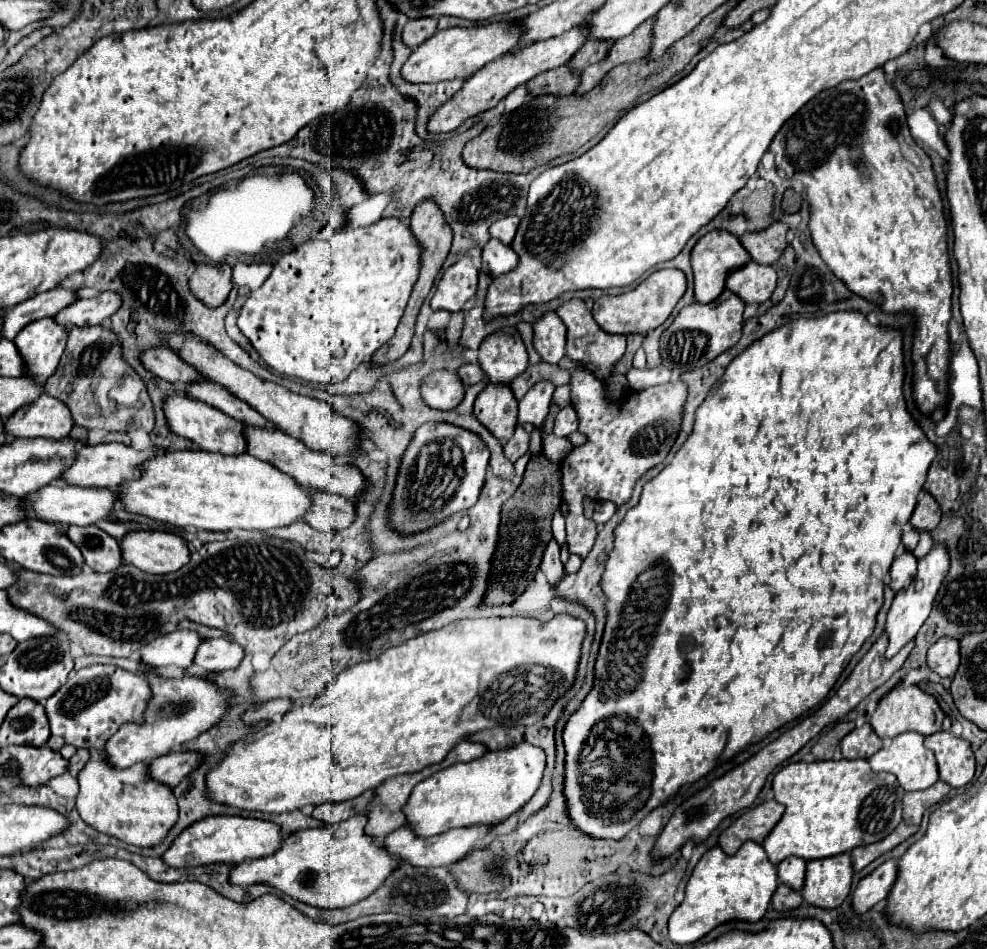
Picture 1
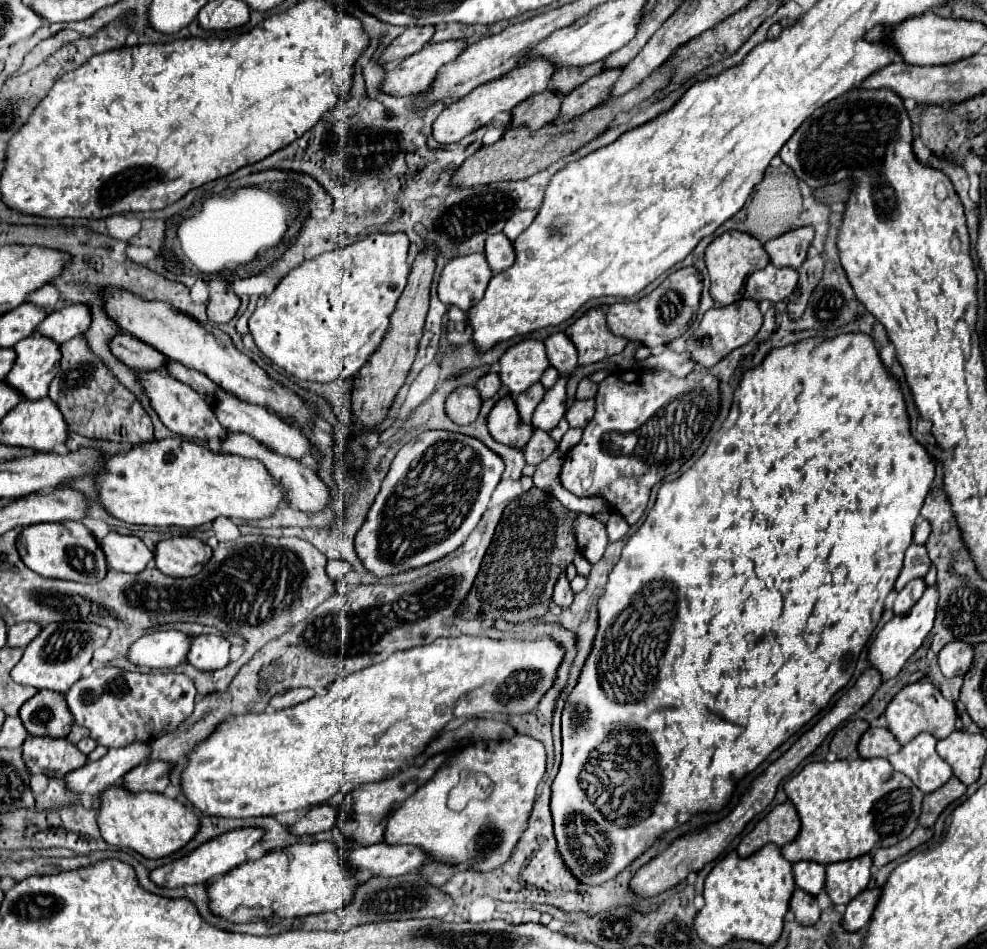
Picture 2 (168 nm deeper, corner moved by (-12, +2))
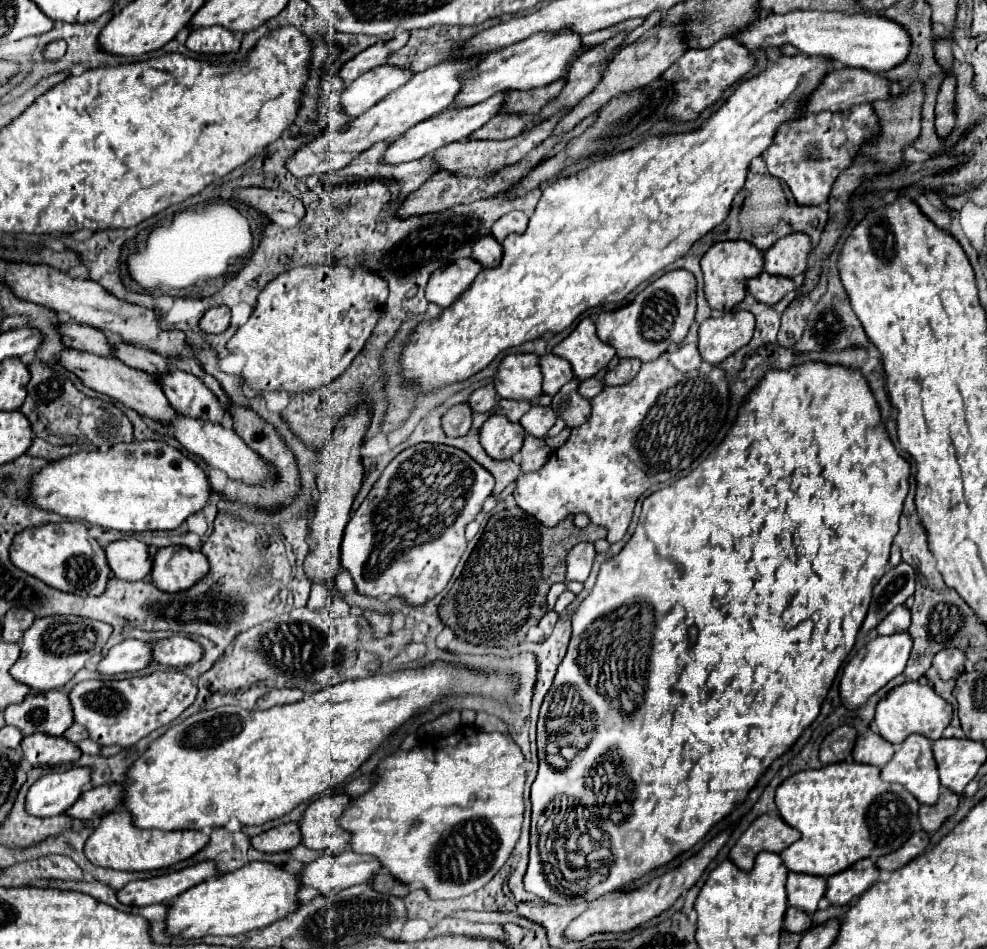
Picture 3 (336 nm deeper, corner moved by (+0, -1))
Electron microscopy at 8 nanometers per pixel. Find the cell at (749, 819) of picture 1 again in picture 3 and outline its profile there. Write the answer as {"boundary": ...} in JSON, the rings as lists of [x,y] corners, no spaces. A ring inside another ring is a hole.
{"boundary":[[[762,814],[750,824],[750,828],[734,844],[734,848],[730,850],[730,860],[738,868],[748,872],[758,852],[762,850],[782,852],[784,848],[794,844],[798,838],[800,838],[800,832],[788,826],[780,816]]]}

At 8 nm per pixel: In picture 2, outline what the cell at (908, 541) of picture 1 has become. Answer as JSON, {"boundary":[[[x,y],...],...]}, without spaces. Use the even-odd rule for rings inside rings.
{"boundary":[[[910,545],[908,551],[906,551],[906,559],[904,559],[904,567],[900,571],[900,577],[896,579],[896,585],[894,589],[900,591],[904,589],[904,585],[912,579],[920,579],[928,573],[930,569],[930,559],[928,559],[928,553],[924,549],[924,545]]]}

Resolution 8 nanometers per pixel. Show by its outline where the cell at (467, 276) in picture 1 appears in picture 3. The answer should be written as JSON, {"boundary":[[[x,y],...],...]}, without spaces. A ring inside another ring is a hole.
{"boundary":[[[462,258],[452,262],[450,266],[438,268],[428,280],[426,300],[442,308],[452,306],[454,300],[460,298],[468,286],[472,286],[472,282],[480,272],[482,272],[482,266],[472,258]]]}

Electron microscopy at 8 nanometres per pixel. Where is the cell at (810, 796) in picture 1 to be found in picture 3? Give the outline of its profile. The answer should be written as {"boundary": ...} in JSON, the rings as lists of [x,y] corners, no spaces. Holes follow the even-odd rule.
{"boundary":[[[838,762],[818,770],[802,770],[798,774],[792,774],[776,788],[776,806],[784,822],[802,834],[798,842],[780,852],[784,866],[792,872],[806,872],[824,878],[846,870],[856,860],[876,860],[884,854],[890,854],[898,850],[916,830],[920,830],[918,800],[900,784],[880,780],[878,768],[870,764],[866,766],[858,762]]]}

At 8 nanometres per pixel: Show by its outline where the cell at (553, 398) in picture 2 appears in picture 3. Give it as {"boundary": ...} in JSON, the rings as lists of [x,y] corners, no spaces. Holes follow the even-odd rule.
{"boundary":[[[534,404],[522,418],[520,424],[524,426],[524,430],[536,438],[544,438],[546,432],[554,426],[556,422],[556,414],[550,406],[540,406]]]}

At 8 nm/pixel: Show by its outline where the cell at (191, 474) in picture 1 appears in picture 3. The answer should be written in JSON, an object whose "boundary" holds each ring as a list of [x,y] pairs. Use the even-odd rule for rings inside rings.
{"boundary":[[[134,440],[130,444],[116,444],[108,452],[78,452],[58,462],[48,464],[32,476],[32,490],[28,502],[44,510],[62,514],[64,518],[98,524],[118,532],[146,532],[146,530],[174,530],[188,516],[200,512],[210,498],[212,490],[204,470],[178,448],[158,440]]]}

